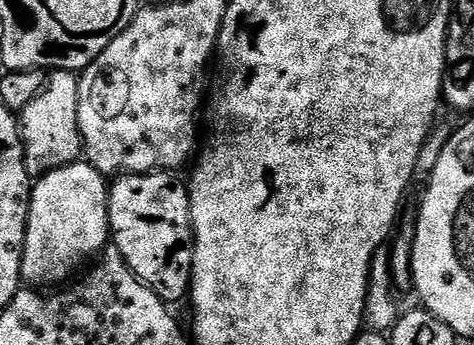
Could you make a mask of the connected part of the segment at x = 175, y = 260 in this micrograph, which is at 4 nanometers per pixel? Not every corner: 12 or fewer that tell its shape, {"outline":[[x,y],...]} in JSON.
{"outline":[[177,173],[109,187],[112,246],[167,304],[192,290],[194,225]]}

